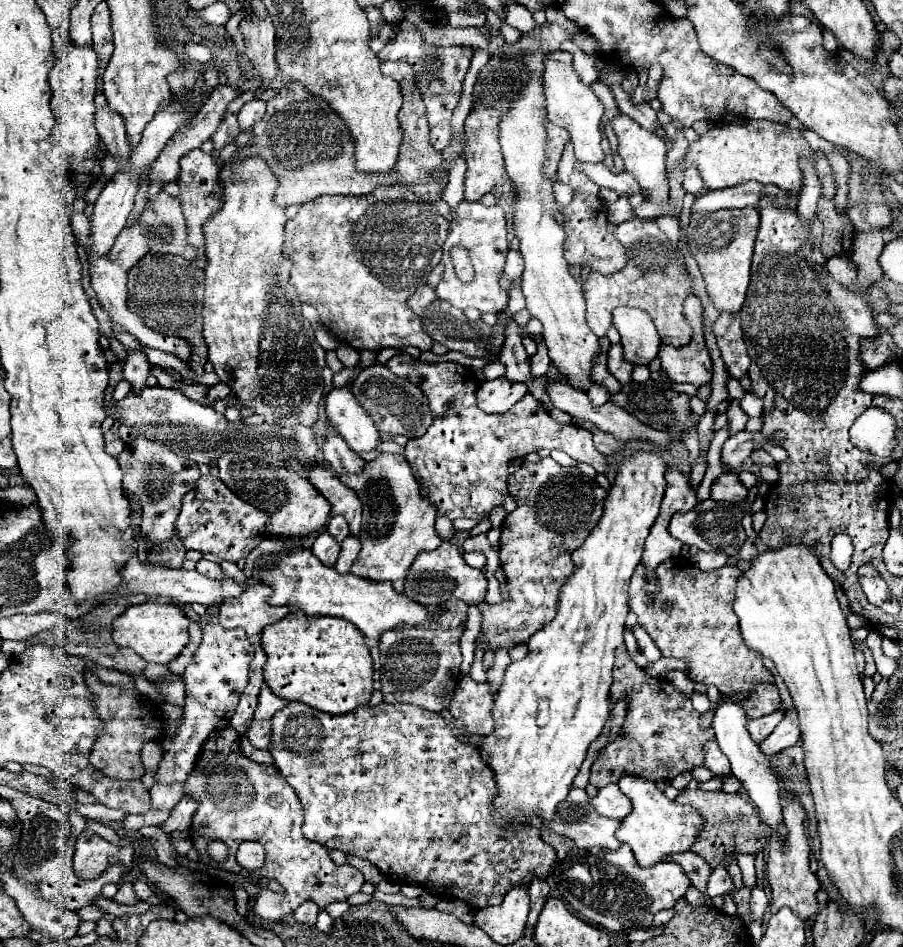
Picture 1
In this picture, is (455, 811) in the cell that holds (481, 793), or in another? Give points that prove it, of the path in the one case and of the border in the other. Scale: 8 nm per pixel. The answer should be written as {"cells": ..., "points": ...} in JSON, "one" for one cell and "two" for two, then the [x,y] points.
{"cells":"one","points":[[472,808]]}

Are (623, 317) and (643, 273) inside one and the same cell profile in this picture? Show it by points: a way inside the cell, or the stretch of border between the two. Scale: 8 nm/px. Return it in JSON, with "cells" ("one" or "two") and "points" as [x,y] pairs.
{"cells":"two","points":[[613,312],[621,306],[639,308],[639,310],[647,312],[657,327],[662,345]]}

